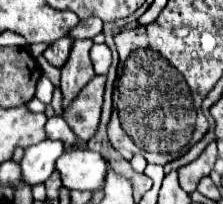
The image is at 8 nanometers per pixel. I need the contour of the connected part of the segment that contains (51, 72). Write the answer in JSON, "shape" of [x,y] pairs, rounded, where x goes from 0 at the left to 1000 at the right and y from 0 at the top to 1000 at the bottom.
{"shape":[[[170,279],[161,289],[170,299],[170,319],[179,319],[179,338],[188,338],[188,358],[251,417],[251,397],[269,397],[269,338],[251,338],[242,319],[224,319],[197,279]]]}

